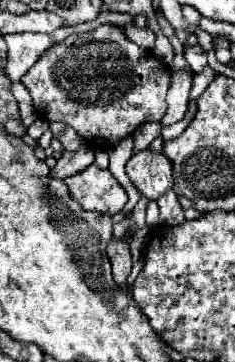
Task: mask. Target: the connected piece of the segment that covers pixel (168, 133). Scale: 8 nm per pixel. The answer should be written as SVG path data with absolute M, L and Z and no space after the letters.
M192 100L192 102L188 104L188 110L186 110L184 118L182 118L182 120L178 120L178 122L174 122L172 126L166 126L166 128L162 130L162 138L164 138L164 140L172 140L172 138L180 136L180 132L182 132L182 130L192 122L194 114L196 114L196 102Z

